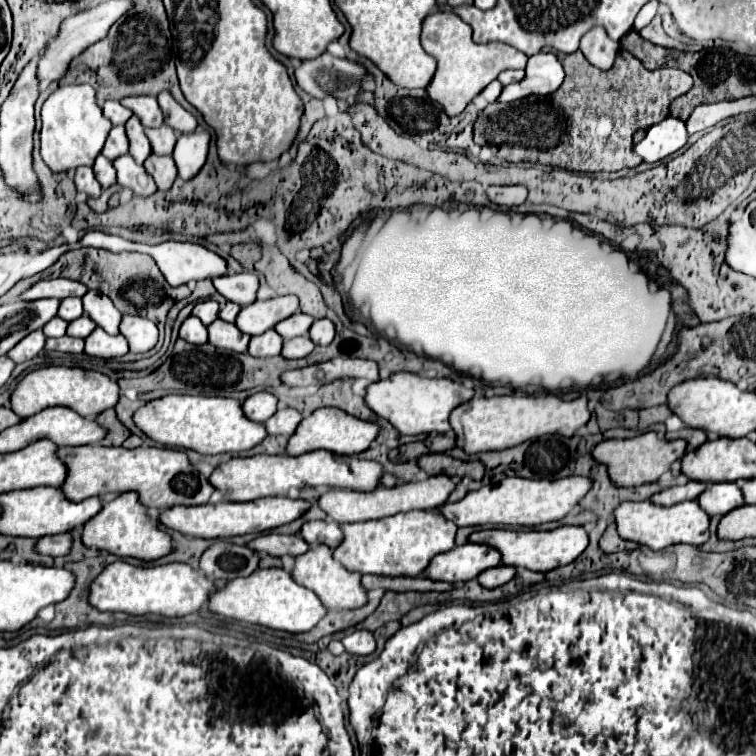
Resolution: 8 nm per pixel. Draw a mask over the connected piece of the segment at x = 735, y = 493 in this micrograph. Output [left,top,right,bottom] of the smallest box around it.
[697,483,745,515]

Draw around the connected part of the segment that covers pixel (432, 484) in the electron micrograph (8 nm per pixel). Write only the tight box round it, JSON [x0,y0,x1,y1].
[319,475,455,525]

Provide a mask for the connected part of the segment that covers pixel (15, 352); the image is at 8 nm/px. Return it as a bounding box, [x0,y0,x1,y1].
[7,329,45,363]

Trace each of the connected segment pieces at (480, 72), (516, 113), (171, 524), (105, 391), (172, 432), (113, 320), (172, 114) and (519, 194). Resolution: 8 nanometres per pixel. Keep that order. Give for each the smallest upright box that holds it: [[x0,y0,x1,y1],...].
[[421,11,529,117],[475,49,693,173],[161,497,311,539],[11,365,119,417],[133,395,267,455],[83,291,121,335],[157,91,197,133],[487,185,527,207]]

